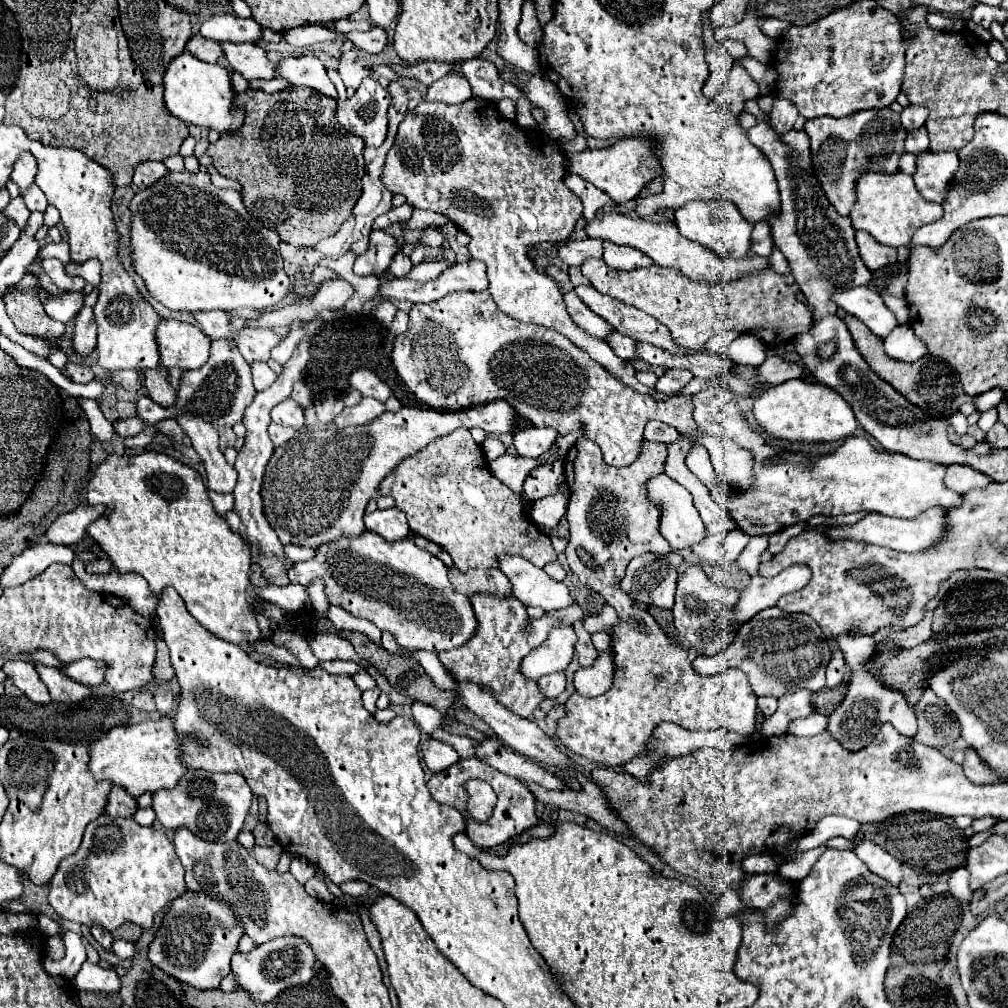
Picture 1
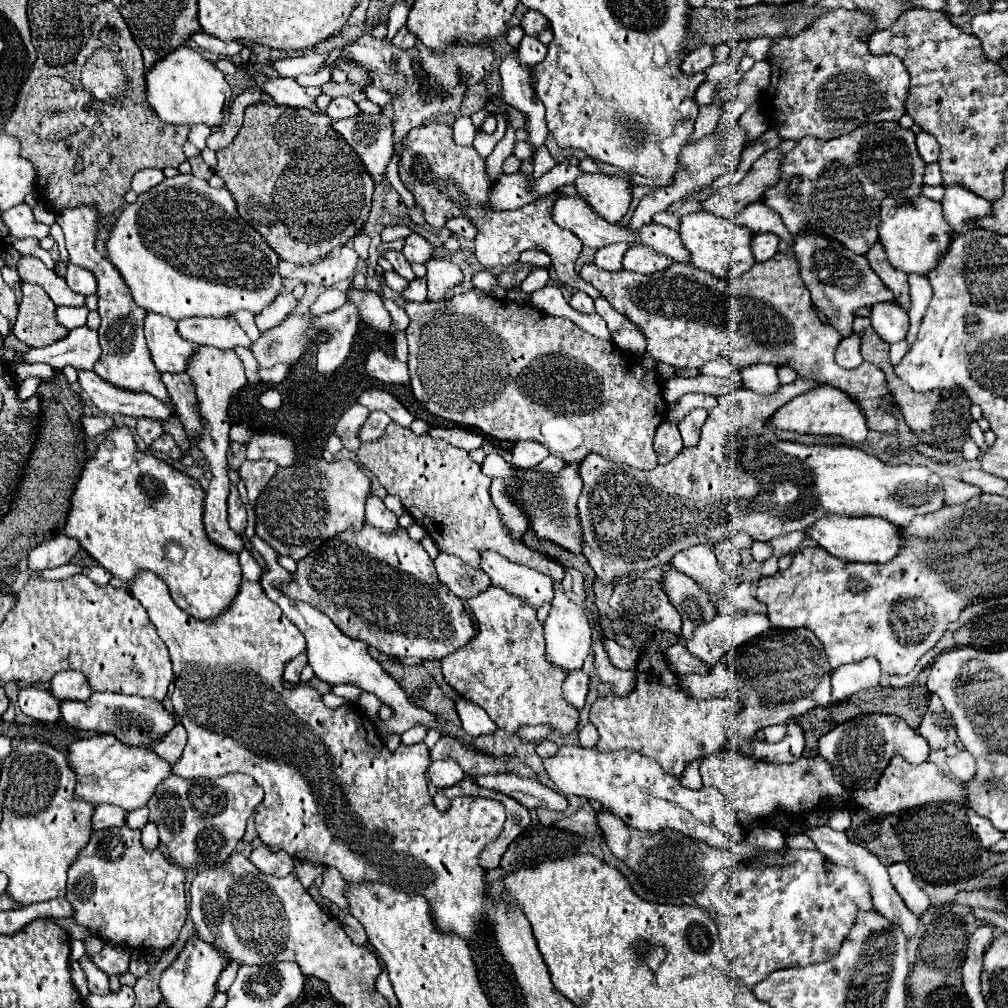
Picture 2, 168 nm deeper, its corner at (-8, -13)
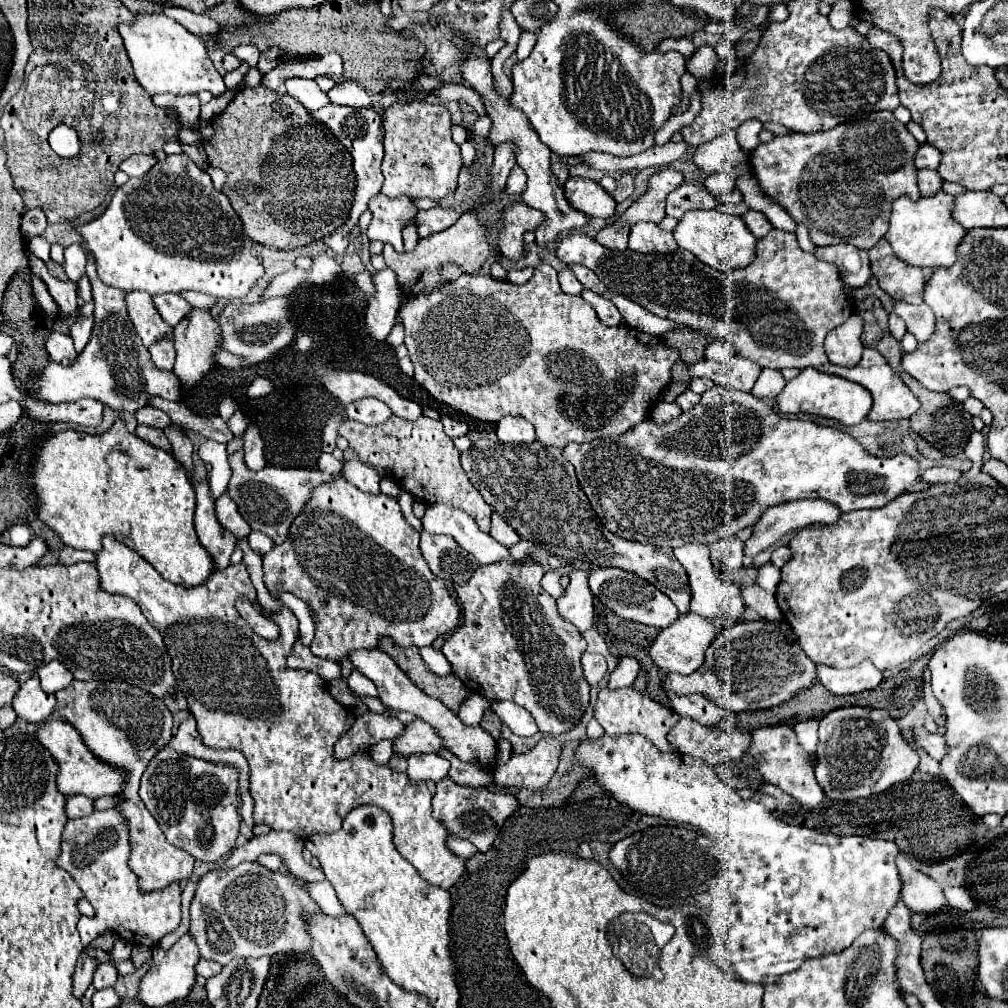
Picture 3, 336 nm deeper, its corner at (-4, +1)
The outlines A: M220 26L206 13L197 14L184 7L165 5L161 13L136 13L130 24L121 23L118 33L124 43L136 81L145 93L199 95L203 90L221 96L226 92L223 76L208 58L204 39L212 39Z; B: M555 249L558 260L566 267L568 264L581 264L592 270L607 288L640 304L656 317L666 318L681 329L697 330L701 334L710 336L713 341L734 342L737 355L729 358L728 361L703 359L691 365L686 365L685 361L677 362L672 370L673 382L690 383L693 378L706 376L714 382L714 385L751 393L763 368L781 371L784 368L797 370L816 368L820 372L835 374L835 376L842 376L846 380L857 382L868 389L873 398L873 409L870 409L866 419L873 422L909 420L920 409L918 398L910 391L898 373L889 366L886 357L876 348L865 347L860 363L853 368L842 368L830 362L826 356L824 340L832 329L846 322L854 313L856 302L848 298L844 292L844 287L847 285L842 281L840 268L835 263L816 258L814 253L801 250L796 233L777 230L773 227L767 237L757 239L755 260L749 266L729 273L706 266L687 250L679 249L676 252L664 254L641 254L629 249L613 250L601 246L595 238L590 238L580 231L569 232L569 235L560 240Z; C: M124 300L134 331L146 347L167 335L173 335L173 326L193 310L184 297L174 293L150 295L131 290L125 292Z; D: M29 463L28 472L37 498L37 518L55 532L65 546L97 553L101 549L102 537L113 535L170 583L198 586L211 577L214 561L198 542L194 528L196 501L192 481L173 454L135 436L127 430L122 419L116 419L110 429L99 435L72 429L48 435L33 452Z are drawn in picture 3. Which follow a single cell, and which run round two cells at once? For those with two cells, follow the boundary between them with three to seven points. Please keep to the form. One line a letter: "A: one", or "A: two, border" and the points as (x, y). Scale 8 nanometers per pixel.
A: two, border (161, 13), (163, 12), (181, 23), (189, 31), (204, 38)
B: two, border (736, 355), (752, 359), (762, 369)
C: two, border (152, 295), (151, 301), (155, 311), (172, 327)
D: one

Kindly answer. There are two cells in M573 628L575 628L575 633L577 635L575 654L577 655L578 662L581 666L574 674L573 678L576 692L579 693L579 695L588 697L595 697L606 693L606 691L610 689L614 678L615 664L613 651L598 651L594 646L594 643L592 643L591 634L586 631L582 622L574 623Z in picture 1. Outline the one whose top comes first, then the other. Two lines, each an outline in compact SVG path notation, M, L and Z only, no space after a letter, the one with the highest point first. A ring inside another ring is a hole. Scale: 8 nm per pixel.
M582 622L574 623L573 628L575 628L577 635L575 654L577 655L581 668L594 666L594 662L598 659L601 651L598 651L594 643L592 643L591 634L586 631Z
M613 651L600 652L594 666L579 668L574 674L574 687L582 696L595 697L606 693L613 683L615 672Z

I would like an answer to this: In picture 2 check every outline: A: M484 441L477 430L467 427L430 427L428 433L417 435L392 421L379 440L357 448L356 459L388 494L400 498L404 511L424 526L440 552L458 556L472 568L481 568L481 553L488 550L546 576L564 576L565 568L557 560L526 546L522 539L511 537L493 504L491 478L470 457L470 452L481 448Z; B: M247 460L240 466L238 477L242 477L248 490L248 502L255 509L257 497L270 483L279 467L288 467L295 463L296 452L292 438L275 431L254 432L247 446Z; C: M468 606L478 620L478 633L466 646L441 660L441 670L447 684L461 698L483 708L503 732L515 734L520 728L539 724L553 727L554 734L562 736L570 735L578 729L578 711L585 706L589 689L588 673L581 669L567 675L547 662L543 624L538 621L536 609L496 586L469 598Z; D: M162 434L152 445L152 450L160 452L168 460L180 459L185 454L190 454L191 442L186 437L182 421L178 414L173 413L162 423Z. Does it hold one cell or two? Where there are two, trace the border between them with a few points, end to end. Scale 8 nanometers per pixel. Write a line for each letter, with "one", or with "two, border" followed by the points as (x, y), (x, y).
A: two, border (426, 433), (463, 448), (469, 453)
B: two, border (247, 459), (265, 458), (272, 460), (279, 466)
C: two, border (567, 675), (561, 684), (562, 696), (577, 711)
D: two, border (165, 433), (172, 437), (183, 454)

